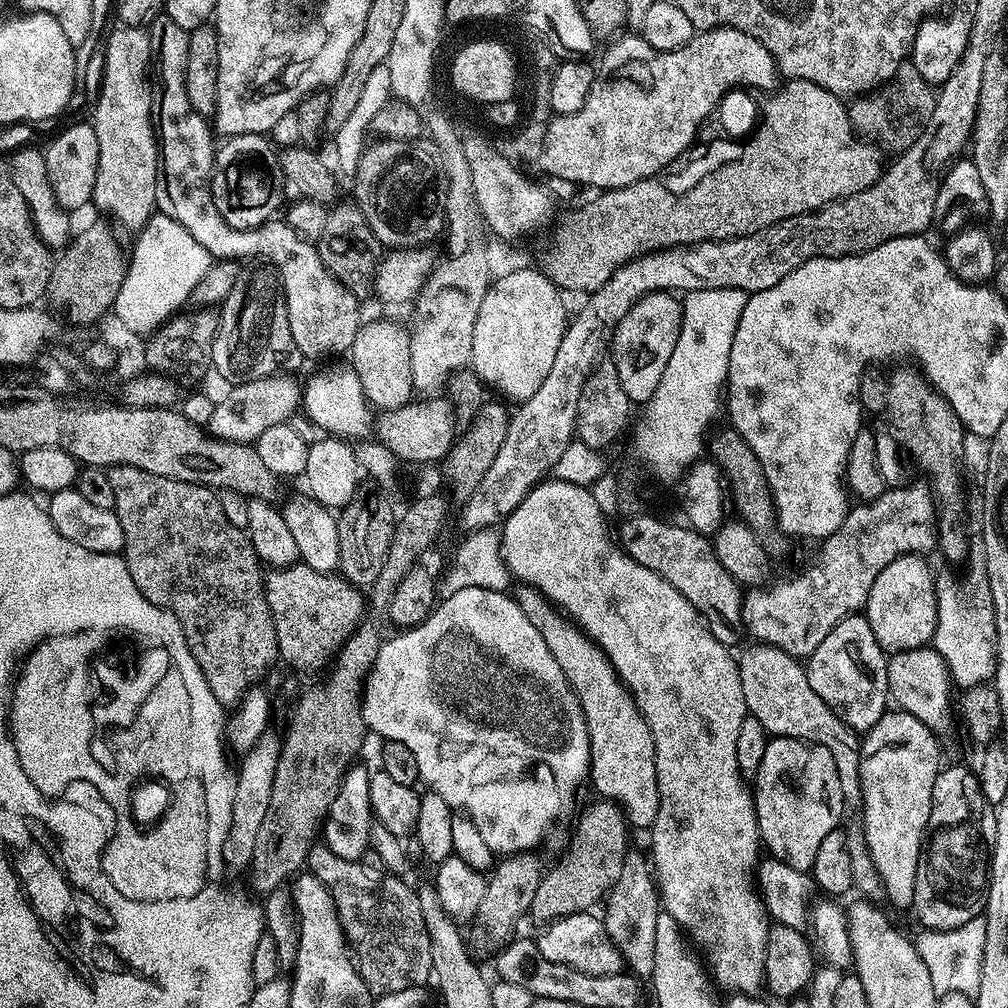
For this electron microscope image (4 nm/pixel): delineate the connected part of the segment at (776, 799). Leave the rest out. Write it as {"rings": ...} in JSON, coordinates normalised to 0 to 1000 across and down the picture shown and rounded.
{"rings":[[[783,730],[763,733],[760,748],[756,748],[756,760],[752,760],[748,771],[748,793],[750,818],[754,821],[754,832],[761,848],[765,852],[775,853],[788,863],[805,866],[812,838],[818,833],[819,827],[823,827],[823,823],[834,820],[833,809],[836,808],[839,797],[833,769],[823,744],[819,744],[819,740],[803,738]]]}

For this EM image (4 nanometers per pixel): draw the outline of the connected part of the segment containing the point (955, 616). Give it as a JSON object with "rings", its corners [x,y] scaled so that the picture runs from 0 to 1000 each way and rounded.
{"rings":[[[968,534],[963,537],[958,559],[960,564],[956,567],[956,572],[951,575],[948,571],[928,572],[928,584],[930,595],[930,615],[927,632],[927,642],[937,654],[937,659],[940,663],[940,669],[945,680],[948,679],[952,685],[961,683],[971,683],[979,680],[988,670],[988,605],[984,600],[984,590],[982,581],[978,573],[978,562],[976,561],[976,537]]]}

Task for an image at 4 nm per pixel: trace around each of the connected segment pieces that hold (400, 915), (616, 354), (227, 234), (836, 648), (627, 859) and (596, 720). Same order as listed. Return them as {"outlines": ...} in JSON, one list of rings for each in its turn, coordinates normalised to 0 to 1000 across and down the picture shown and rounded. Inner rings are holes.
{"outlines":[[[[313,839],[307,843],[304,861],[327,883],[331,899],[337,908],[337,917],[341,921],[343,932],[351,945],[351,951],[357,961],[357,969],[365,975],[370,985],[394,984],[404,980],[424,977],[430,971],[428,956],[428,933],[419,911],[414,882],[404,873],[396,873],[388,867],[372,869],[369,865],[360,865],[352,853],[335,851],[324,839]]],[[[648,288],[628,300],[623,311],[613,319],[605,334],[605,352],[613,367],[613,379],[617,379],[617,387],[621,387],[624,397],[641,399],[649,387],[653,387],[661,359],[665,359],[665,351],[669,351],[678,314],[676,299],[666,289]]],[[[160,14],[154,22],[151,23],[150,29],[147,32],[148,44],[151,47],[151,55],[153,57],[153,78],[150,80],[151,84],[151,118],[153,120],[155,138],[158,142],[158,171],[156,173],[156,192],[155,203],[158,213],[168,214],[173,220],[180,222],[185,229],[188,232],[192,232],[192,240],[196,240],[200,244],[204,244],[204,248],[212,256],[217,256],[219,259],[235,259],[242,260],[245,254],[259,254],[259,259],[265,260],[269,265],[273,266],[276,271],[276,277],[282,287],[282,298],[286,301],[286,314],[288,315],[288,331],[290,332],[290,338],[294,340],[294,349],[297,352],[302,353],[333,353],[336,349],[344,350],[349,344],[351,335],[355,331],[357,322],[359,320],[359,314],[357,314],[357,302],[355,299],[354,291],[348,290],[341,284],[339,279],[333,277],[329,270],[321,262],[321,257],[317,255],[316,245],[309,237],[303,236],[298,231],[292,229],[290,225],[284,220],[267,220],[265,222],[257,222],[254,226],[233,226],[228,224],[220,216],[220,212],[216,208],[216,204],[212,200],[210,195],[210,169],[214,165],[214,157],[216,154],[215,140],[210,140],[212,136],[211,128],[208,126],[207,120],[203,116],[197,115],[193,108],[188,103],[188,97],[185,91],[185,60],[187,58],[187,33],[184,28],[177,26],[177,22],[173,22],[166,14]]],[[[846,609],[835,613],[819,633],[809,636],[804,650],[806,652],[800,655],[800,666],[808,688],[831,708],[840,722],[850,728],[860,728],[876,712],[883,698],[883,688],[882,652],[873,643],[859,611]]],[[[624,843],[620,847],[617,863],[600,892],[600,899],[599,905],[597,904],[599,919],[603,929],[618,946],[620,957],[632,969],[646,969],[649,960],[650,920],[657,898],[654,882],[640,846],[638,848],[630,843]]],[[[532,582],[517,583],[516,591],[514,590],[516,603],[522,613],[530,617],[530,625],[538,629],[538,637],[546,641],[546,649],[550,649],[554,661],[558,661],[558,669],[562,669],[563,680],[571,688],[579,705],[587,745],[585,778],[591,781],[590,789],[612,798],[628,822],[646,822],[655,795],[651,779],[649,732],[627,686],[620,681],[595,640],[573,618],[549,602]]]]}

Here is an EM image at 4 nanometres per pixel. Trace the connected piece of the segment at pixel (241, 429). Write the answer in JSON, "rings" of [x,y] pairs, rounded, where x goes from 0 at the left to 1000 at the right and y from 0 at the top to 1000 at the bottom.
{"rings":[[[271,370],[264,375],[229,382],[214,400],[212,412],[206,422],[207,430],[220,437],[251,439],[269,423],[285,420],[299,404],[301,382],[284,370]]]}

